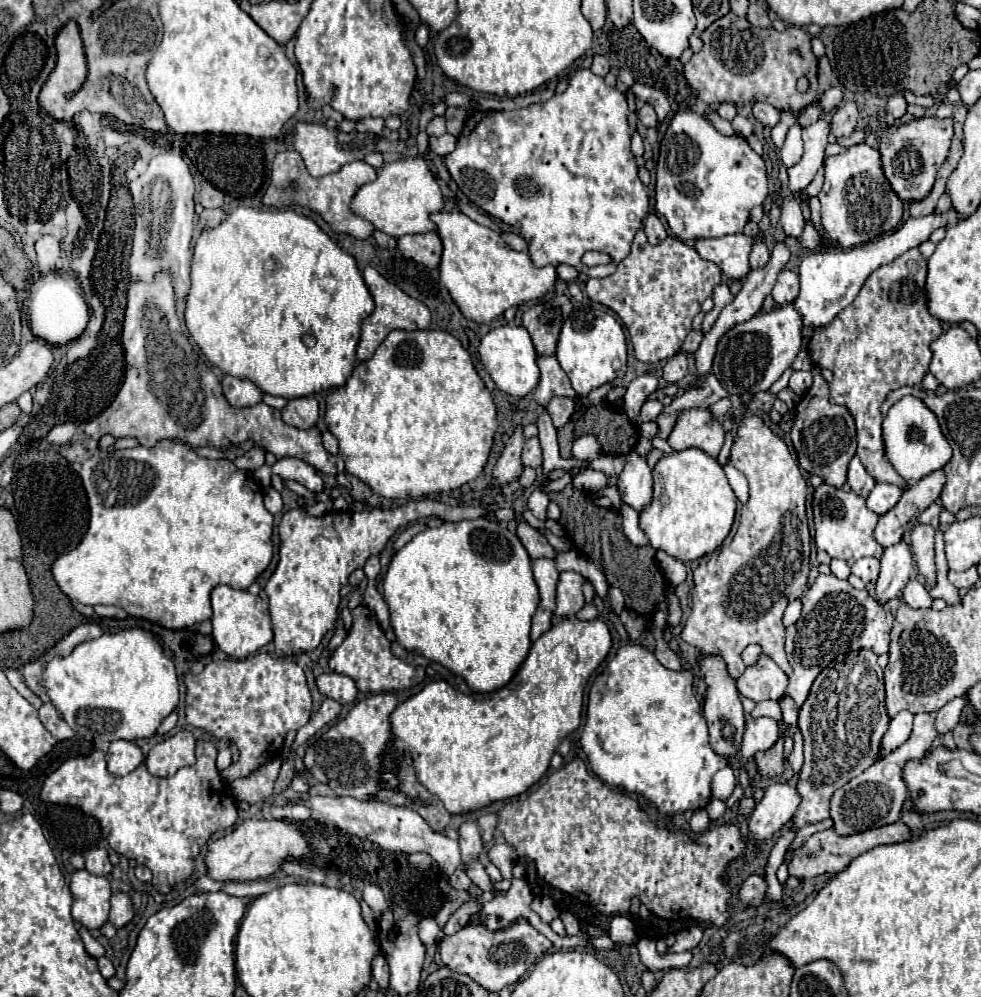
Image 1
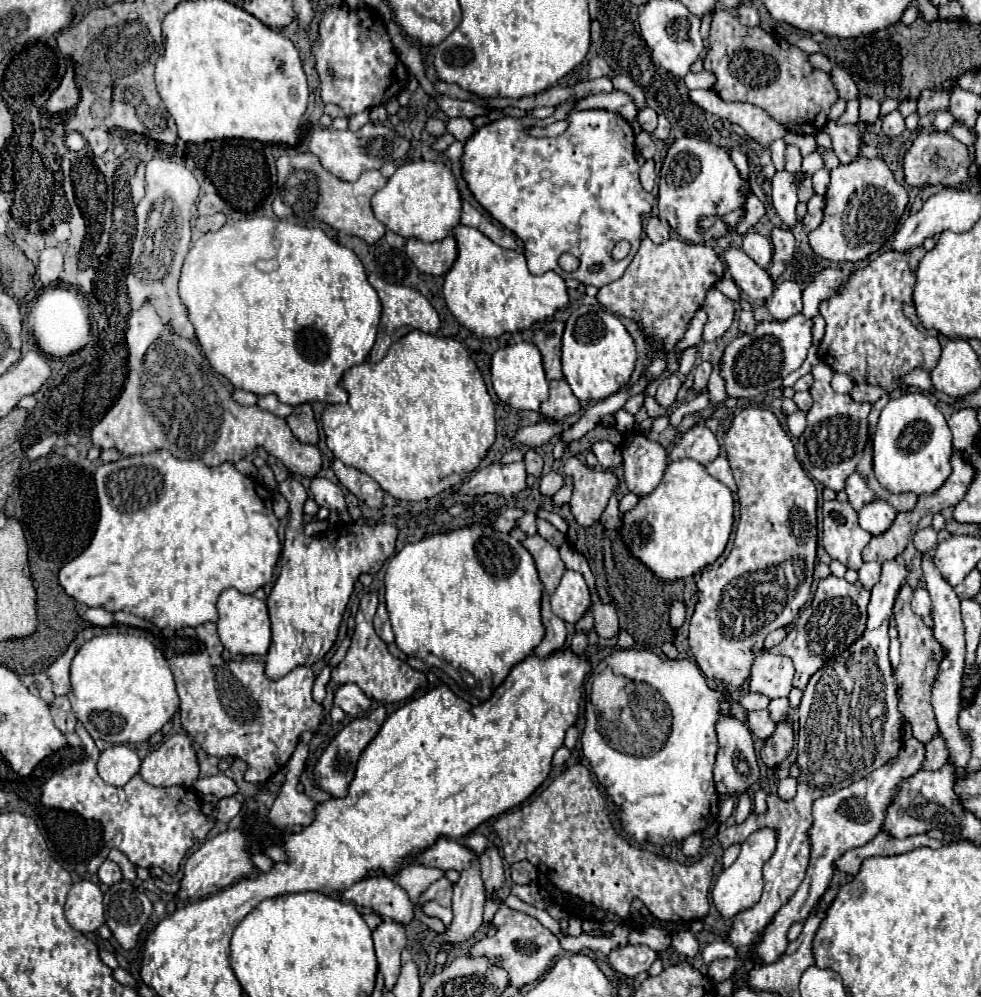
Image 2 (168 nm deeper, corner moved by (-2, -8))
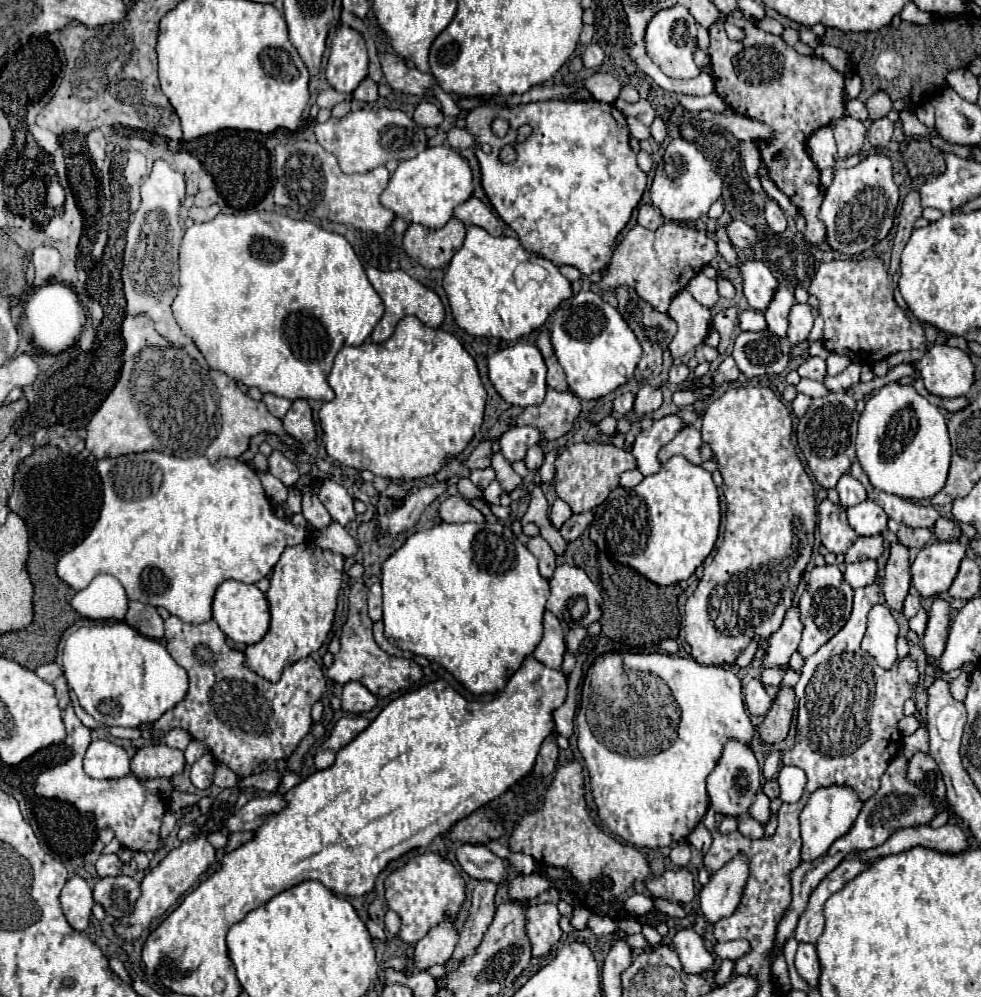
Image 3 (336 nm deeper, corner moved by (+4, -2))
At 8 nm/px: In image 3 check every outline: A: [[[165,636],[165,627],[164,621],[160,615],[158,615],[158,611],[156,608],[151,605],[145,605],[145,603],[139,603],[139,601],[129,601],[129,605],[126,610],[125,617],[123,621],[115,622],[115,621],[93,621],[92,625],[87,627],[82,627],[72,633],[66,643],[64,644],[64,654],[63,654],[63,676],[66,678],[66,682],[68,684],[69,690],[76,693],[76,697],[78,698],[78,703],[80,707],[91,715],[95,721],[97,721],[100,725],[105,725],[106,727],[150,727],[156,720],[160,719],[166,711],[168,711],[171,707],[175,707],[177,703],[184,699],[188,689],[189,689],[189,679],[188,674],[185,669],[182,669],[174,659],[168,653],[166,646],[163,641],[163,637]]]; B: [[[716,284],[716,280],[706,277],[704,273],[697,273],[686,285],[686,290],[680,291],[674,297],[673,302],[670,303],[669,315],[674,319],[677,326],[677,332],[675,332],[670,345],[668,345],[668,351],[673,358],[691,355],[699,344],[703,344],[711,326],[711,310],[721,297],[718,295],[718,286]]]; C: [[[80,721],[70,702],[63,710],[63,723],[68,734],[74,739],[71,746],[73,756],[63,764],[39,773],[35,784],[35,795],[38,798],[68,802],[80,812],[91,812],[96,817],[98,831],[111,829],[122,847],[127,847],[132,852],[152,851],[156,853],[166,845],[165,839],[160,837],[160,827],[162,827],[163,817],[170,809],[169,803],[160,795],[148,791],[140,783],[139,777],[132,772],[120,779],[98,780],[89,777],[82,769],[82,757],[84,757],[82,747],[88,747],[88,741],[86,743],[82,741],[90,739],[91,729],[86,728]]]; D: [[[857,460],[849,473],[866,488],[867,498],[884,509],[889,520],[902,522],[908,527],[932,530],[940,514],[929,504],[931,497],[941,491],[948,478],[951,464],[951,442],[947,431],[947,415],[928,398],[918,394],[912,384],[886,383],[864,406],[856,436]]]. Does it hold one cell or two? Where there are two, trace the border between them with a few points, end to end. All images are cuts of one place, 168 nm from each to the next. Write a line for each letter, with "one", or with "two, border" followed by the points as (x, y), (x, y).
A: two, border (123, 621), (147, 637), (162, 641)
B: two, border (684, 290), (699, 304), (711, 309)
C: one
D: two, border (856, 461), (873, 486), (903, 498), (927, 503)

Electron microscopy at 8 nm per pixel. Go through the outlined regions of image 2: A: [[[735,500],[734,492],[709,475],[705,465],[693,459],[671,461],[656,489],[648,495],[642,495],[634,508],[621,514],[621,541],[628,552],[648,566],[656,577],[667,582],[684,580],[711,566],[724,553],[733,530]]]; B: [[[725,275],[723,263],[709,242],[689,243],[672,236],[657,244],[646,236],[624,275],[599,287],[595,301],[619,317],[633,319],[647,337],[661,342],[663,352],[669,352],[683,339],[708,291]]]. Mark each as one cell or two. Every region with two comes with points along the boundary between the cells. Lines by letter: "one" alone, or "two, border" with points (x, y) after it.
A: one
B: one

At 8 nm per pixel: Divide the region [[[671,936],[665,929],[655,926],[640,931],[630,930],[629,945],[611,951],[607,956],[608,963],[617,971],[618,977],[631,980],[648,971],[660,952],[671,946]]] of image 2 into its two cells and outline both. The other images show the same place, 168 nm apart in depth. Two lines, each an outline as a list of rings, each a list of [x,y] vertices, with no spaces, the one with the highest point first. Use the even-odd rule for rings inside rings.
[[[648,926],[643,930],[630,930],[629,945],[646,945],[656,952],[663,952],[671,946],[671,936],[665,929]]]
[[[628,945],[617,947],[607,956],[609,965],[617,971],[618,977],[633,979],[639,973],[648,971],[660,955],[646,945]]]

